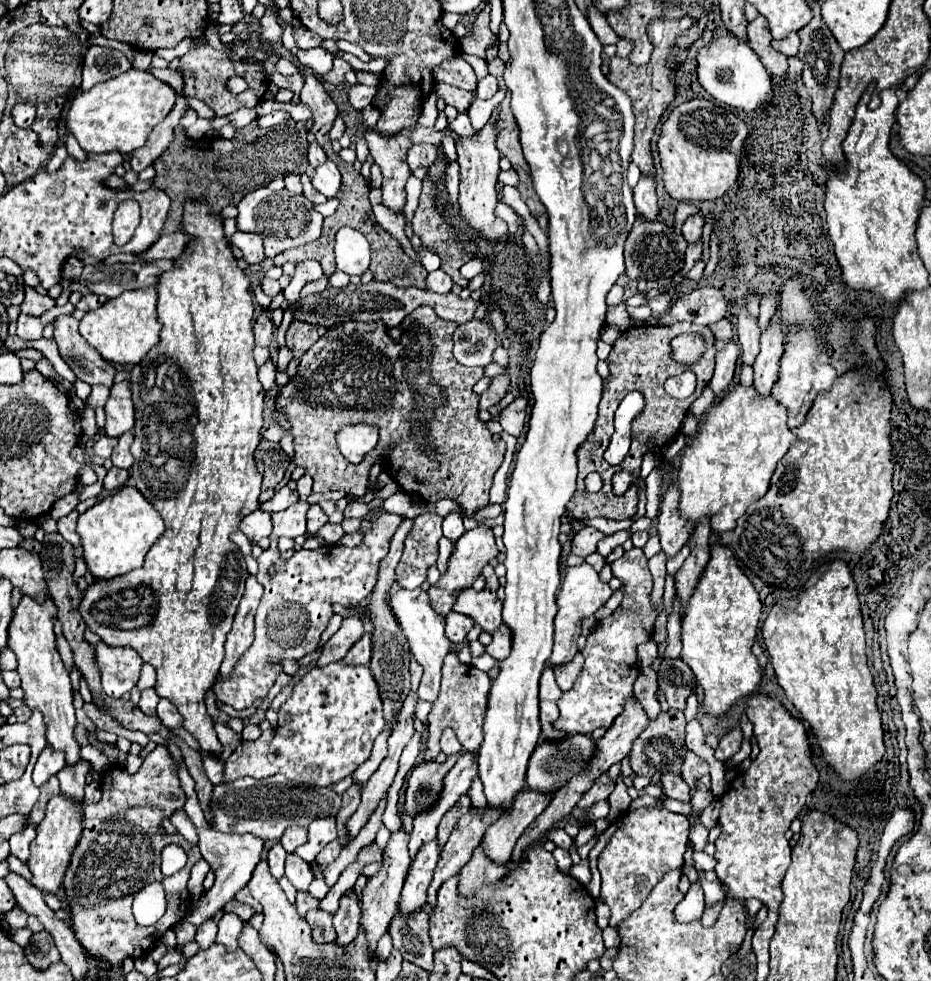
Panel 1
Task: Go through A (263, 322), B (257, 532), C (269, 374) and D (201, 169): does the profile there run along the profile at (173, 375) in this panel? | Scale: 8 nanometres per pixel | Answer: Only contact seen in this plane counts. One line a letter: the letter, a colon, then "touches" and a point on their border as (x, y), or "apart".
A: touches (252, 328)
B: touches (246, 515)
C: touches (259, 380)
D: touches (196, 200)

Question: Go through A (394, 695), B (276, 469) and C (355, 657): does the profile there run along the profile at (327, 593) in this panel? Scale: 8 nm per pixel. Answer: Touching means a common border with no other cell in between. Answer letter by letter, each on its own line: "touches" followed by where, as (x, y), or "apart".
A: touches (383, 558)
B: apart
C: apart

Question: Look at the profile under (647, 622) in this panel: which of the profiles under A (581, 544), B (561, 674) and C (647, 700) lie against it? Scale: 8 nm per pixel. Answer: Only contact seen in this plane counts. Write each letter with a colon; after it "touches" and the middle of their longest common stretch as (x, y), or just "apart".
A: apart
B: touches (581, 667)
C: touches (633, 684)

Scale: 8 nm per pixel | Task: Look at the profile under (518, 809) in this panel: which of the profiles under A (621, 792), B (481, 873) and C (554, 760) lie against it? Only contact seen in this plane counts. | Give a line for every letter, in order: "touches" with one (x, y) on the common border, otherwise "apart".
A: apart
B: touches (490, 857)
C: touches (538, 791)

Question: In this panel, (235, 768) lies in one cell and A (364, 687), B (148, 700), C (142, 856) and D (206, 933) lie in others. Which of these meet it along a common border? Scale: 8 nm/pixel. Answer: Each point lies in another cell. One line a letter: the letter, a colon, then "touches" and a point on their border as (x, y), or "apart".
A: touches (267, 752)
B: apart
C: apart
D: apart

